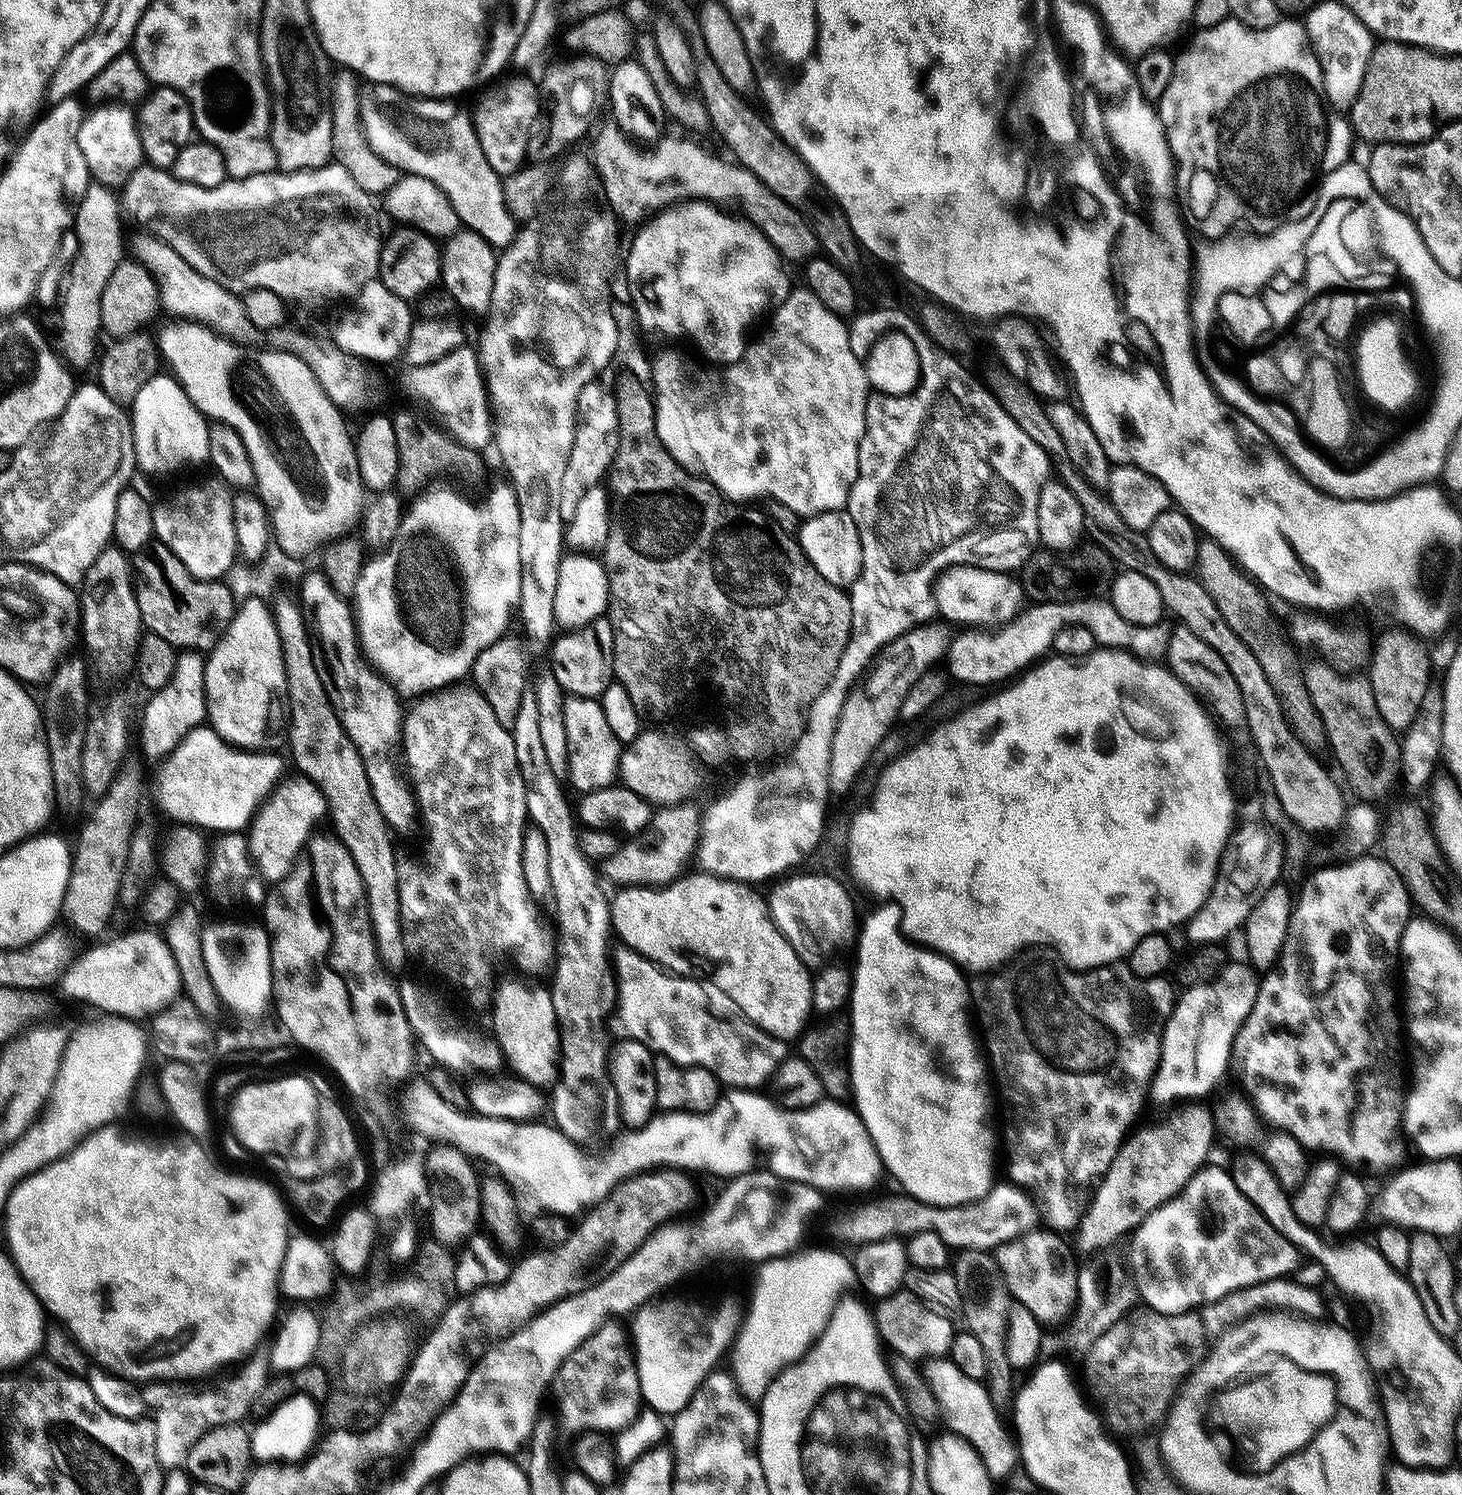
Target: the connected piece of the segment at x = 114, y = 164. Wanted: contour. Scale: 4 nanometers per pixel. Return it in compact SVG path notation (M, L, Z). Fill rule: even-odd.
M104 102L93 112L89 111L78 126L78 150L86 158L88 175L97 185L108 190L120 190L128 179L137 175L141 164L145 163L140 135L136 130L133 109L120 102Z

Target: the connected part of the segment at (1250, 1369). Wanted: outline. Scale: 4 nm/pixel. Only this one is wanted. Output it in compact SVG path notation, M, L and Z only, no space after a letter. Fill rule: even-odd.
M1266 1356L1263 1360L1249 1364L1246 1369L1249 1376L1241 1375L1235 1382L1219 1389L1218 1397L1222 1400L1220 1424L1236 1439L1236 1460L1234 1464L1246 1476L1258 1476L1268 1472L1275 1464L1293 1456L1299 1448L1307 1444L1331 1423L1337 1423L1346 1405L1336 1389L1336 1382L1331 1377L1315 1372L1306 1372L1295 1364L1284 1363L1281 1357Z

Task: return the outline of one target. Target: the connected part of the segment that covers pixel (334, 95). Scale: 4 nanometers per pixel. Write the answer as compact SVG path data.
M340 74L330 88L330 107L332 110L332 160L341 164L362 186L362 190L373 194L383 194L394 184L398 175L398 169L386 163L370 146L370 142L364 133L364 123L360 120L358 105L358 86L352 80L353 77L348 74Z

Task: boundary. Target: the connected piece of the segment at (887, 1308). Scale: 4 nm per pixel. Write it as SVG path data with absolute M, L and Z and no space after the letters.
M901 1290L889 1296L879 1297L875 1301L874 1319L876 1332L885 1345L888 1344L897 1356L905 1356L907 1360L922 1362L927 1358L947 1357L948 1347L952 1345L954 1327L941 1309L918 1298L913 1292Z

